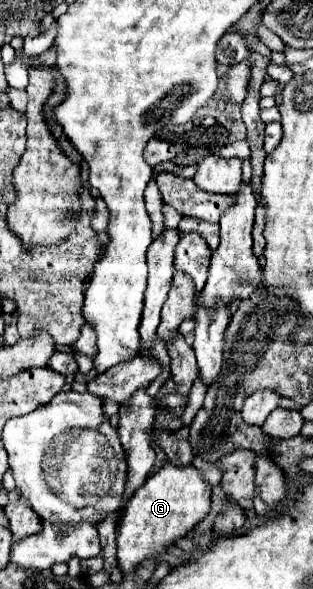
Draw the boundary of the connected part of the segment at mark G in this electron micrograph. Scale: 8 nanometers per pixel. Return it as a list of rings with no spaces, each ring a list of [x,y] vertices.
[[[166,461],[146,483],[132,495],[128,507],[122,509],[118,521],[118,567],[122,573],[130,573],[144,557],[158,557],[166,545],[172,545],[178,537],[202,521],[210,511],[212,485],[202,479],[202,471],[194,465],[178,465]]]

